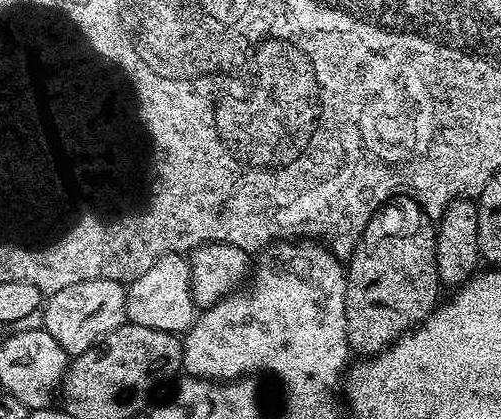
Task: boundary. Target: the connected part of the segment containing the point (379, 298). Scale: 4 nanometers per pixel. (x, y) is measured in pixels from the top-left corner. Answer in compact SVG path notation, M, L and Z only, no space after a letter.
M407 195L398 196L388 204L382 204L380 210L371 218L371 222L367 222L353 255L348 257L345 274L347 338L350 349L358 357L376 356L378 352L394 344L404 332L410 332L433 313L439 303L437 295L443 291L435 258L436 245L437 230L434 220L417 205L416 200Z

